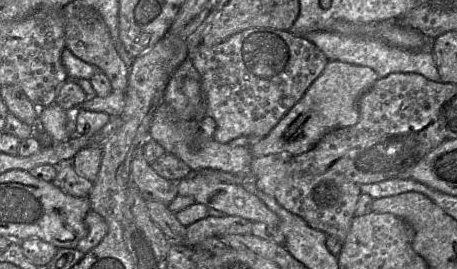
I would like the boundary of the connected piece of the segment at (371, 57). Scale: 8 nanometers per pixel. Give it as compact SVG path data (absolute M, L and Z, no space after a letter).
M327 31L310 32L302 36L314 43L325 54L328 60L337 60L370 67L377 73L379 78L386 77L391 73L417 73L431 81L440 81L440 76L431 52L430 40L428 48L411 51L390 46L379 40L343 36Z

